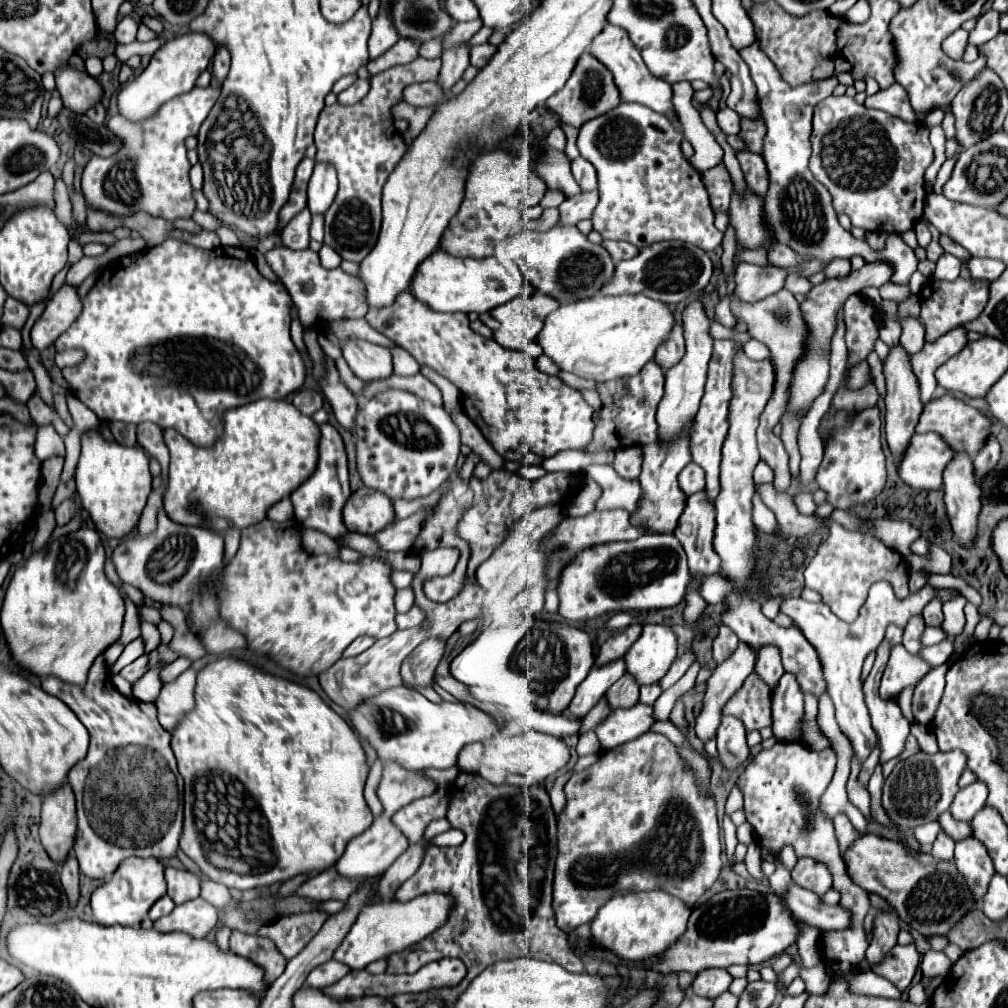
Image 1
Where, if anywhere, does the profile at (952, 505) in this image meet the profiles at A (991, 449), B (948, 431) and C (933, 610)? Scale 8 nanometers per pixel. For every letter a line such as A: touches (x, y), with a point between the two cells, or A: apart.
A: touches (974, 473)
B: touches (966, 453)
C: apart

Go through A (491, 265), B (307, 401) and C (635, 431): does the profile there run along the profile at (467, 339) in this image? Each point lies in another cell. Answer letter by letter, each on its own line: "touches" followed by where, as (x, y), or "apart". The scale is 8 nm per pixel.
A: touches (432, 307)
B: apart
C: touches (591, 437)

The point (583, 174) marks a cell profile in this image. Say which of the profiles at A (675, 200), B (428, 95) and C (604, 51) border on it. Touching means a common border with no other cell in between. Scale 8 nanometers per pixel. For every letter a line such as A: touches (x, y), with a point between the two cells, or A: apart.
A: touches (594, 168)
B: apart
C: apart

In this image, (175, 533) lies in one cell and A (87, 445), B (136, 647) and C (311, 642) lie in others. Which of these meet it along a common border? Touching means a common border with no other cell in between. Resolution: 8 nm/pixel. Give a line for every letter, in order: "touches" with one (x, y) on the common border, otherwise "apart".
A: touches (127, 535)
B: apart
C: touches (221, 614)

